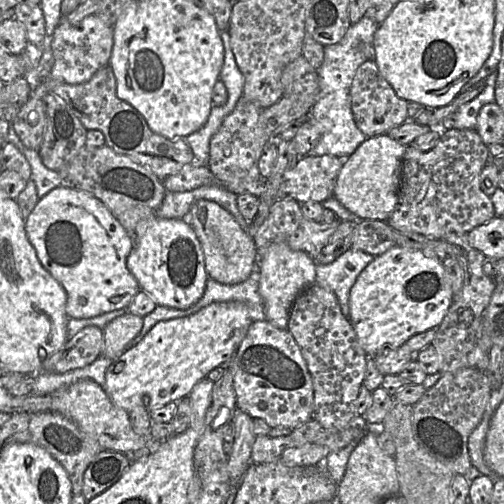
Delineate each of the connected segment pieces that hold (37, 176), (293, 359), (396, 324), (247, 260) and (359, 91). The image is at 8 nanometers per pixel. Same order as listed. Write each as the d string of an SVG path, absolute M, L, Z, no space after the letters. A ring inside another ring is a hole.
M9 123L8 127L8 141L14 144L28 161L31 168L30 179L36 185L38 201L54 188L61 186L61 179L57 171L48 169L43 164L38 151L27 148L22 143L12 123Z
M266 320L252 321L245 339L227 366L233 376L239 410L252 418L264 419L271 427L292 430L313 419L312 376L300 347L287 329L279 329Z
M394 246L374 259L361 271L349 293L350 322L357 340L368 357L398 349L412 336L436 329L453 302L449 279L442 263L423 255L420 250Z
M205 199L197 200L187 213L187 218L184 217L183 219L193 228L200 243L204 254L207 281L209 277L222 284L234 285L249 277L256 262L256 248L252 237L249 235L249 224L246 232L227 210L218 203Z
M368 60L357 68L351 85L351 108L357 127L367 137L387 135L392 128L408 121L407 104L406 100L397 96L376 62Z

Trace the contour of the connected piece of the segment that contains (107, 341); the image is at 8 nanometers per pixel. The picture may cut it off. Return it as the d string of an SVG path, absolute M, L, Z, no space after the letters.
M129 312L116 317L108 323L103 331L103 351L113 361L120 358L130 347L132 340L141 332L143 318Z

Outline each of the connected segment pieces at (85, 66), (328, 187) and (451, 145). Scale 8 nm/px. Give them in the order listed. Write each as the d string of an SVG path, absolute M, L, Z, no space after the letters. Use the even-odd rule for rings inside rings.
M98 14L85 17L79 25L72 25L62 17L52 37L53 68L46 79L32 91L31 96L44 98L59 84L81 84L89 81L100 68L110 63L113 43L113 26L107 24Z
M333 155L299 158L298 164L283 175L284 199L322 203L333 197L336 178L343 164Z
M453 127L441 131L439 141L426 152L407 145L402 160L397 204L386 223L398 232L414 232L437 239L448 233L467 234L475 227L487 223L495 217L495 213L490 198L479 187L479 177L483 167L491 163L492 158L476 129Z

